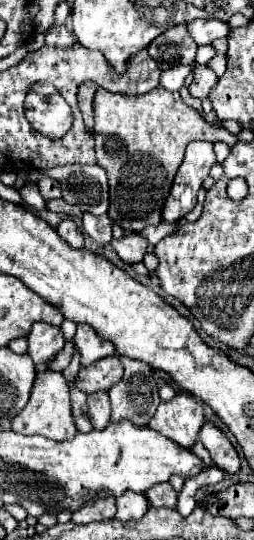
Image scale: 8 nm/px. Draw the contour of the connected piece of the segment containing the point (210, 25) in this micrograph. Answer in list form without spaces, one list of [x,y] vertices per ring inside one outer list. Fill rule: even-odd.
[[[192,20],[188,22],[188,34],[196,44],[210,44],[216,38],[228,36],[230,26],[222,20]]]

